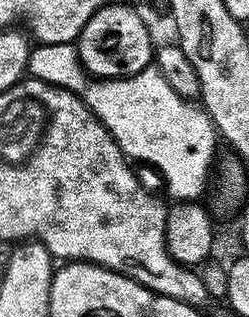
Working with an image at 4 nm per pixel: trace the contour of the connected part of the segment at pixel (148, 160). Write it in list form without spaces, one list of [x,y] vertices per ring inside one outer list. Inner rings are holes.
[[[44,45],[35,48],[30,55],[29,76],[35,81],[55,85],[75,93],[88,108],[98,116],[100,123],[110,132],[112,139],[121,147],[131,162],[143,161],[146,165],[155,165],[166,176],[170,184],[170,193],[175,202],[201,202],[206,188],[210,185],[210,168],[214,165],[214,152],[220,146],[220,134],[210,114],[193,100],[186,100],[169,86],[158,67],[146,69],[135,77],[121,77],[118,81],[95,79],[86,72],[82,60],[74,45]]]

